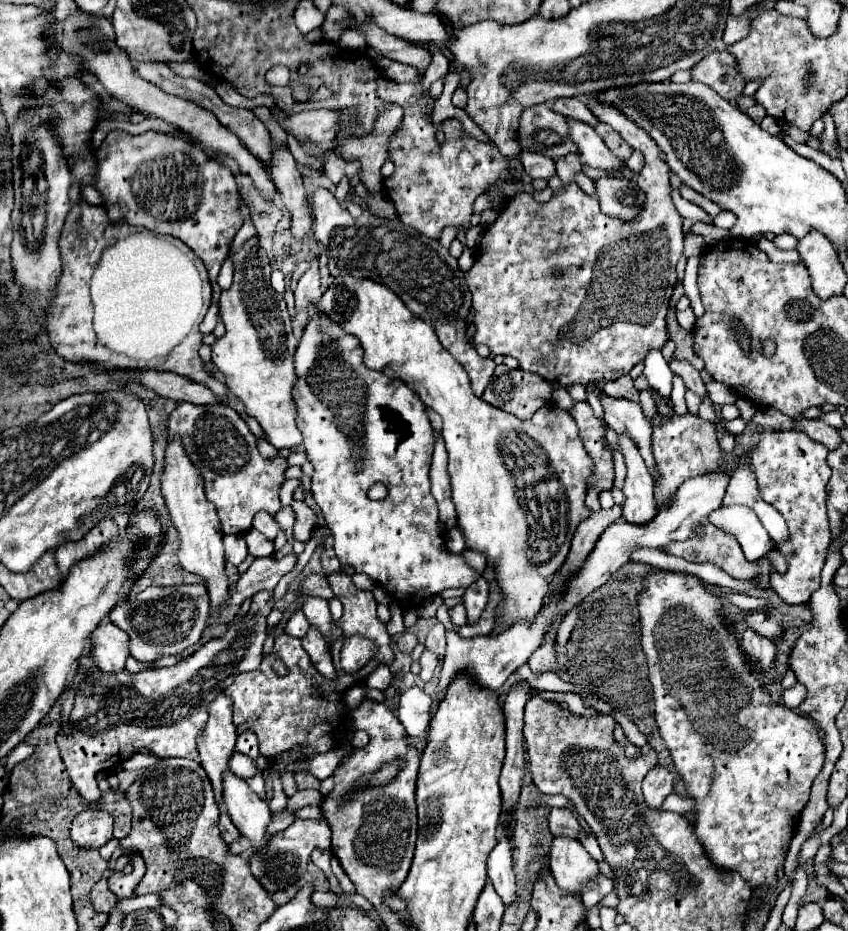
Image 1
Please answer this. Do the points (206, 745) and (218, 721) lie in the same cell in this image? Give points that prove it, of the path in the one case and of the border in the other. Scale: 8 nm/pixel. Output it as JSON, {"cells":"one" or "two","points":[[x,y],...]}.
{"cells":"one","points":[[213,733]]}

